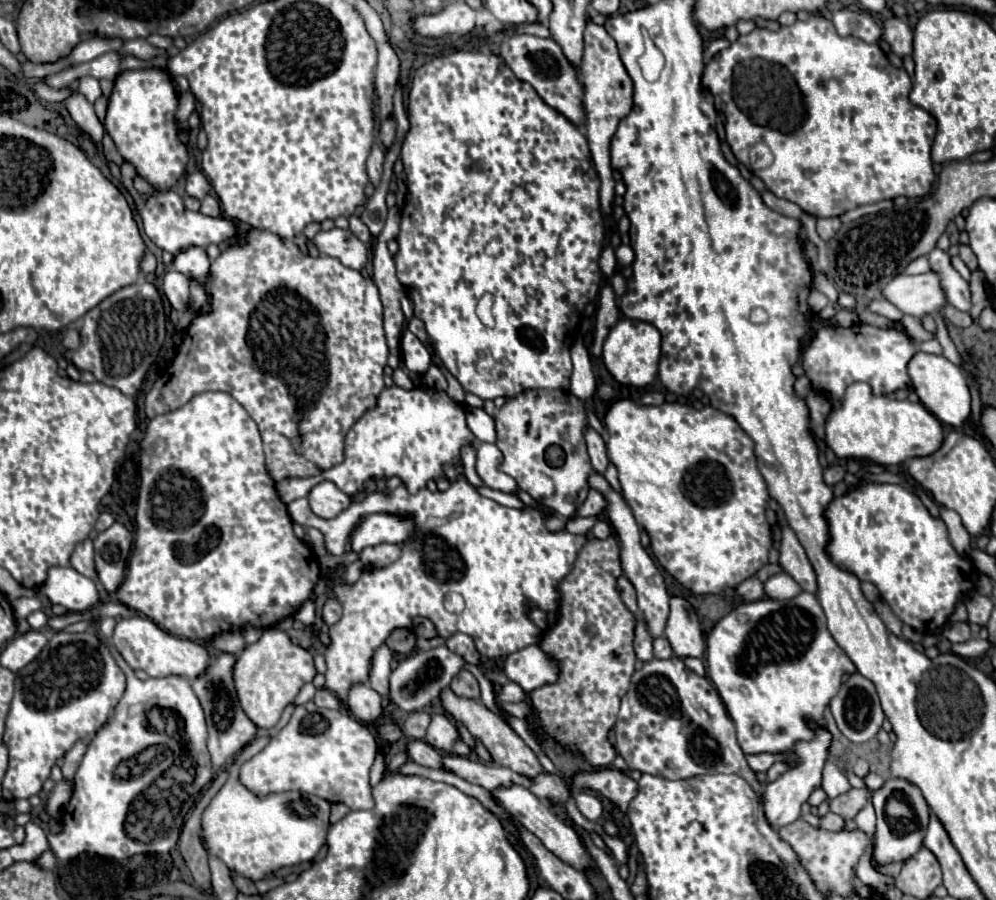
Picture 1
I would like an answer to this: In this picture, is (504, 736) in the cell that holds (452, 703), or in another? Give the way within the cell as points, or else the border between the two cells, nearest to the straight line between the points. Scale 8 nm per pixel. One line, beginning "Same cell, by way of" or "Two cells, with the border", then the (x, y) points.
Same cell, by way of (479, 723)

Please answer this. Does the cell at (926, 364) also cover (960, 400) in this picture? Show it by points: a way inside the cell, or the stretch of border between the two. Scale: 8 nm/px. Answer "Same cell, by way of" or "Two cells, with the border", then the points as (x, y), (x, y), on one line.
Same cell, by way of (943, 380)

